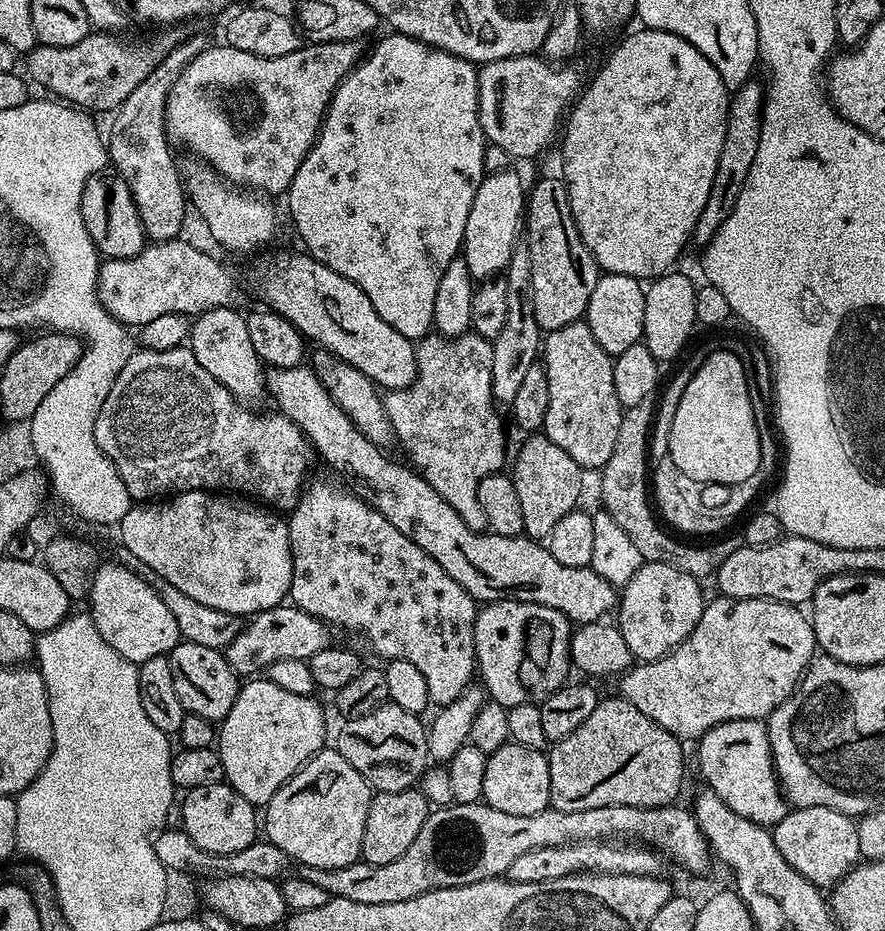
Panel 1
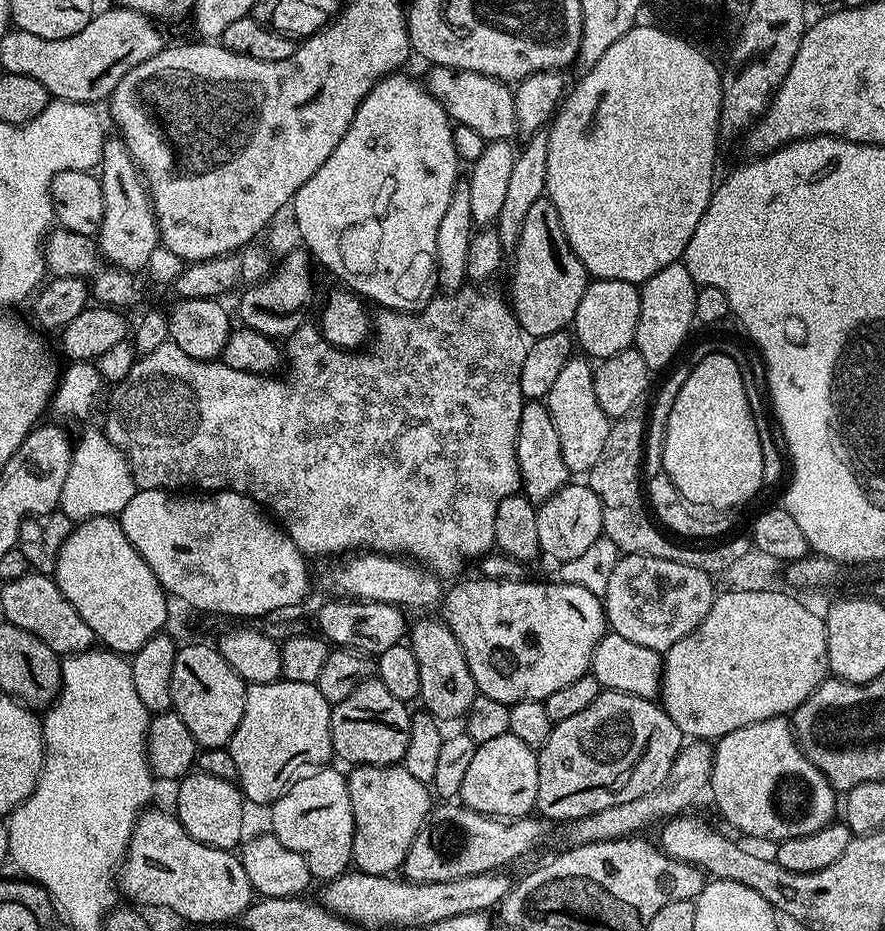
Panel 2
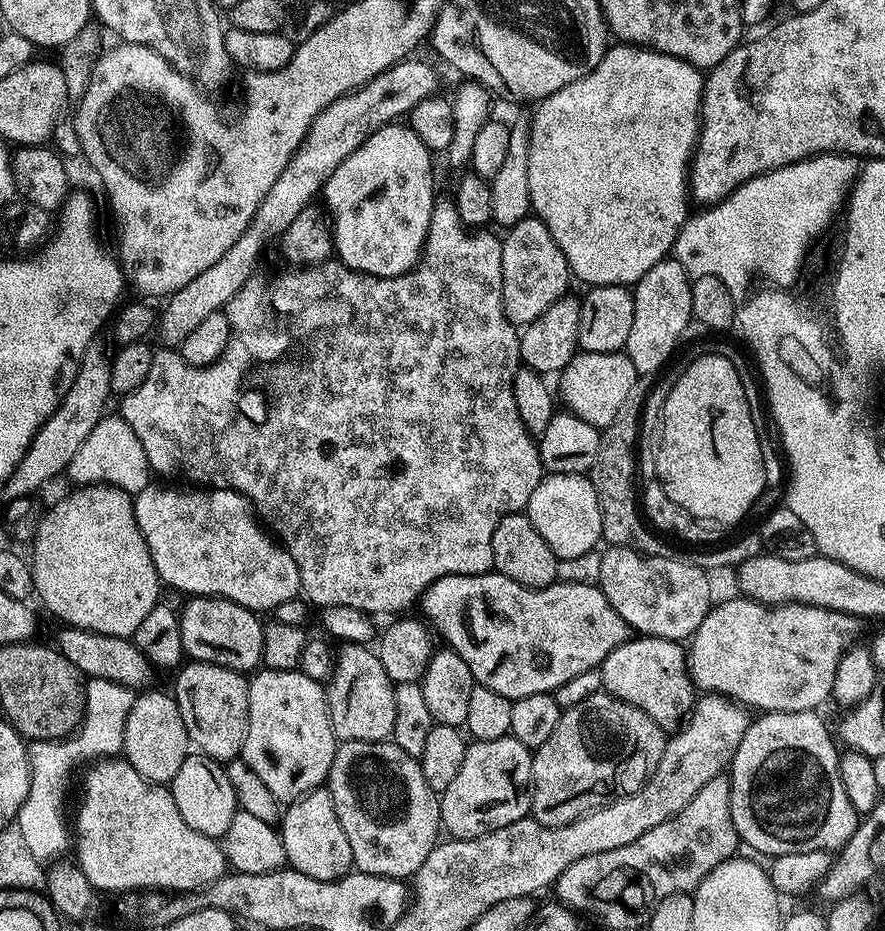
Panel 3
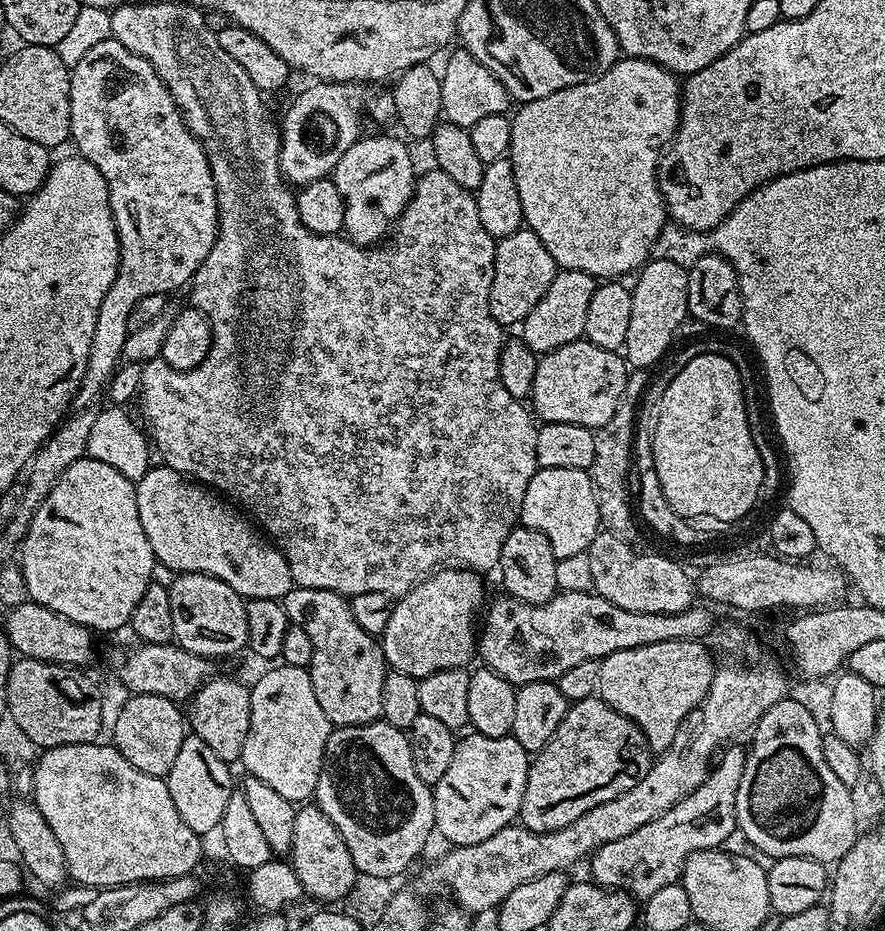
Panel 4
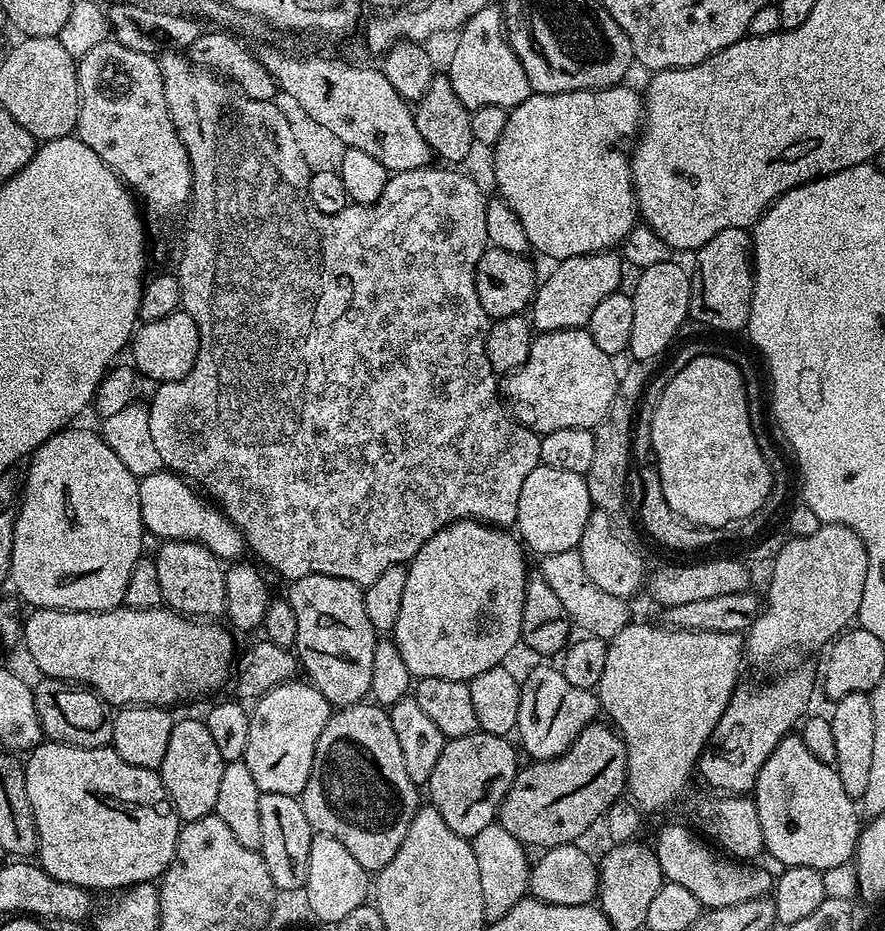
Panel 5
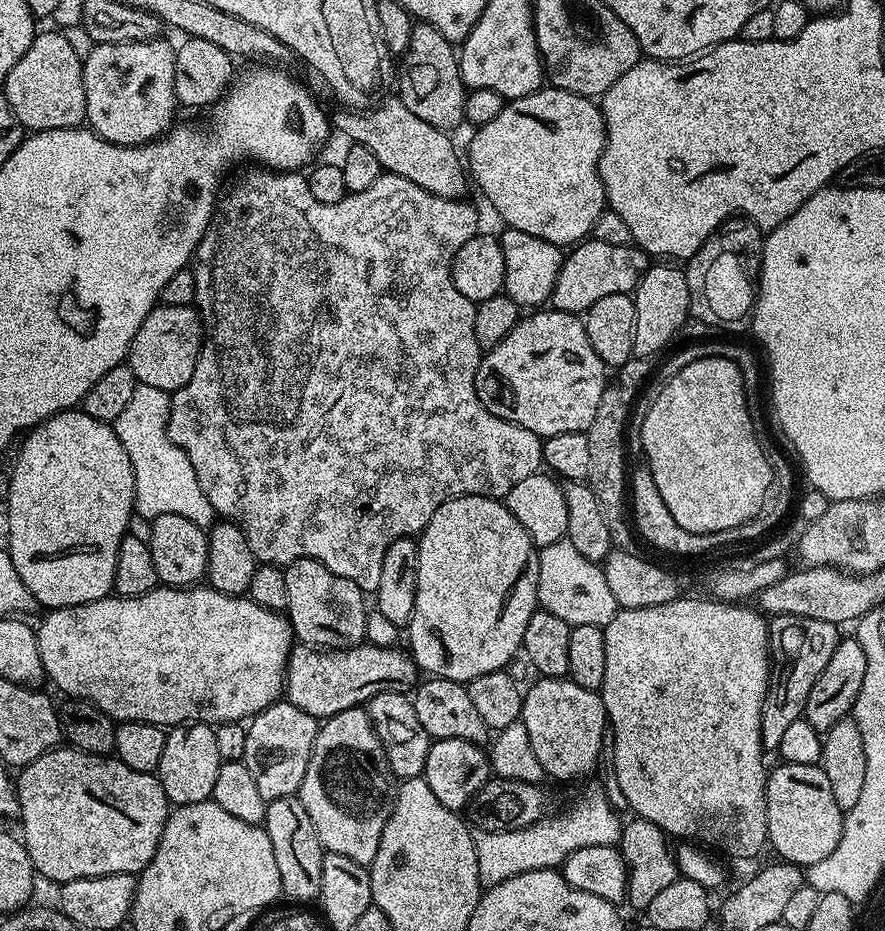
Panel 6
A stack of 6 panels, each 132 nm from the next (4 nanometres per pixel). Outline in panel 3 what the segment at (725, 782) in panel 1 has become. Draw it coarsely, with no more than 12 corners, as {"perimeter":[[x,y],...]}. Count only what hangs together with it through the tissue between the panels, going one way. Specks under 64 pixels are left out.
{"perimeter":[[819,711],[765,712],[730,814],[767,858],[835,853],[858,823]]}

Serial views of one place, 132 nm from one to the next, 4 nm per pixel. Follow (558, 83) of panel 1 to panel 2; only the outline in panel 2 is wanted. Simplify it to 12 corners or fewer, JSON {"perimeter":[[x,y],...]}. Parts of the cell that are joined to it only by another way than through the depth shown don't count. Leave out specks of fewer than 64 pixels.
{"perimeter":[[432,66],[428,91],[485,141],[517,135],[505,81]]}

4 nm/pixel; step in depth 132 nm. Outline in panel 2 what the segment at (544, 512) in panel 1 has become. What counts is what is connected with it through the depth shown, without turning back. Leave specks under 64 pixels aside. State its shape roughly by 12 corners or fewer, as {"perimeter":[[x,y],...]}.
{"perimeter":[[547,403],[518,418],[522,494],[545,504],[569,483]]}

